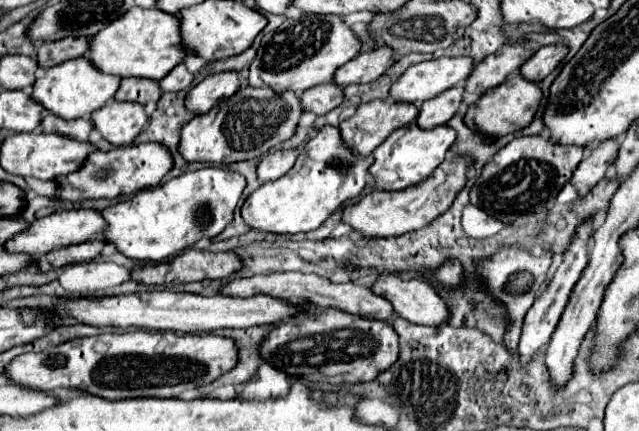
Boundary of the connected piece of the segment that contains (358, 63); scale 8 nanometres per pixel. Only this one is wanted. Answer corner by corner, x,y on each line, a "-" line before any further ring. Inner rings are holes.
374,49
370,53
362,53
354,57
352,61
344,63
340,69
336,69
332,83
338,87
346,87
352,83
372,83
376,81
390,65
394,63
392,49

